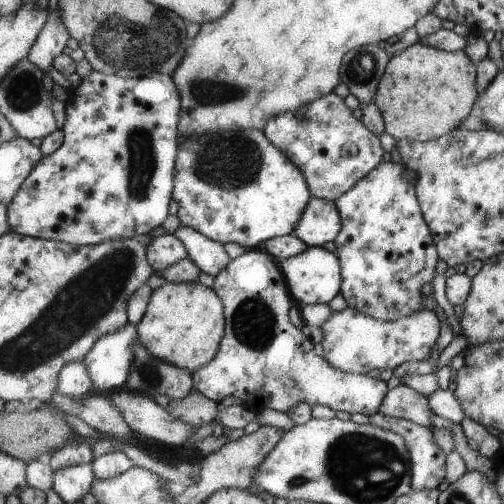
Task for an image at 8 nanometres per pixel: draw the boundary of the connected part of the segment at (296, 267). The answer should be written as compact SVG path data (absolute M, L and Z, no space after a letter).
M323 246L307 247L303 252L289 257L279 265L296 304L306 306L331 302L339 292L342 292L343 275L340 257Z

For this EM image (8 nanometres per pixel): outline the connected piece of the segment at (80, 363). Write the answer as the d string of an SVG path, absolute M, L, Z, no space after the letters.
M81 359L64 366L60 372L57 391L77 402L83 395L89 394L89 390L94 390L93 386L88 364L85 359Z

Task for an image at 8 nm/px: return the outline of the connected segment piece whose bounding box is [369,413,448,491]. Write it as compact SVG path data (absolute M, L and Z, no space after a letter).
M377 413L370 417L369 422L377 425L379 428L396 432L402 436L408 444L410 458L413 463L412 468L412 488L418 491L433 490L443 488L447 474L448 454L434 441L434 430L432 427L426 427L412 420L390 417L383 413Z

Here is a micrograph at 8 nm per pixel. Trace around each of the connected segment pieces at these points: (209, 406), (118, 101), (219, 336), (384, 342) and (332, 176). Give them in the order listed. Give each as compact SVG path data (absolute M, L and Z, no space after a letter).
M195 389L185 398L170 399L166 409L174 419L181 419L197 429L217 419L217 412L219 412L217 405L214 400Z
M94 71L88 77L83 78L76 87L71 87L69 91L69 100L65 102L65 123L61 128L66 134L64 145L52 155L43 155L40 163L33 169L33 172L29 173L28 179L21 186L13 202L8 205L11 230L23 236L63 241L77 246L101 244L111 239L130 239L157 230L169 218L169 204L174 199L176 162L181 143L177 142L180 134L180 130L177 130L177 124L179 124L181 96L179 96L179 90L175 86L173 77L152 72L144 77L125 78Z
M199 281L190 283L167 282L152 292L147 312L137 325L141 344L145 345L153 356L194 373L209 364L220 351L227 328L224 300L215 292L214 288L209 288Z
M347 306L340 311L333 311L321 329L324 336L321 342L323 356L330 364L346 373L365 375L373 368L380 371L395 370L407 360L429 360L431 348L441 332L441 320L431 307L398 321L385 322Z
M335 92L299 111L273 117L263 131L304 172L311 194L317 198L336 201L383 160L379 137L361 118L355 118L353 110Z

